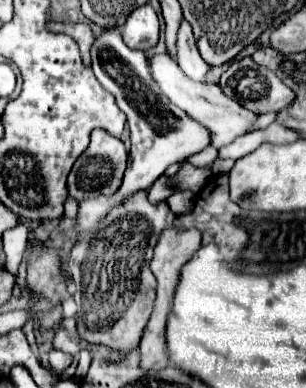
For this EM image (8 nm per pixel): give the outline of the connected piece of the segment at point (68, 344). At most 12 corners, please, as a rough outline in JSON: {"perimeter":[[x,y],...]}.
{"perimeter":[[62,319],[52,345],[64,353],[78,355],[74,319]]}

